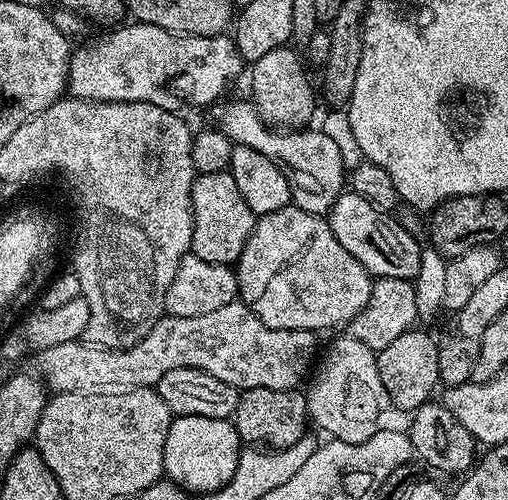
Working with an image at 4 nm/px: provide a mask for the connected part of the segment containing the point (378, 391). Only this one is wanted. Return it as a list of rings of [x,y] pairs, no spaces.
[[[349,334],[336,339],[323,358],[321,355],[309,382],[304,392],[307,415],[329,437],[360,444],[380,429],[382,416],[390,406],[387,388],[380,378],[377,353],[360,340]]]

